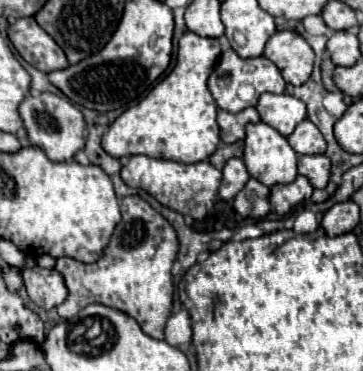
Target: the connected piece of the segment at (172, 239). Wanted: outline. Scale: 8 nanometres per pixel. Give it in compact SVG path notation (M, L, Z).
M140 196L122 198L120 208L122 220L100 260L92 264L76 262L74 258L56 260L56 270L60 270L68 286L68 298L58 306L58 314L68 320L88 304L98 302L122 310L132 316L148 336L164 340L164 326L172 314L172 264L178 254L178 236L172 224Z

